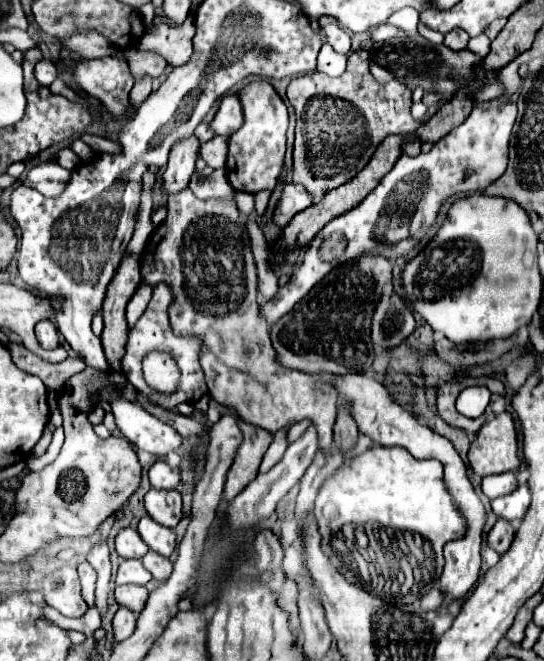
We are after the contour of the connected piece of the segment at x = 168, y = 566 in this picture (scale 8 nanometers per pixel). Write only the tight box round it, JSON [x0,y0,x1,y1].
[141,550,173,582]

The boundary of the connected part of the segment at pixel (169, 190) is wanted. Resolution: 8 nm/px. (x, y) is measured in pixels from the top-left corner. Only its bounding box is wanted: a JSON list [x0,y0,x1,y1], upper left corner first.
[163,134,201,194]

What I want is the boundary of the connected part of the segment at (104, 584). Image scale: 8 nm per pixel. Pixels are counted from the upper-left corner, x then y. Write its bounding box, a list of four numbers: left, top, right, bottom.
[87,542,111,616]

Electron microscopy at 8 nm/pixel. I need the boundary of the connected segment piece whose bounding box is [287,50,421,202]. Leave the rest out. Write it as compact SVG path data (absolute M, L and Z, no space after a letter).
M365 50L349 56L347 70L339 78L321 72L293 78L287 88L287 98L297 116L291 182L301 184L315 202L319 202L327 190L335 190L353 180L367 166L375 148L391 134L405 138L401 144L403 154L421 154L421 140L415 136L421 120L411 116L411 90L397 80L389 84L373 80Z

